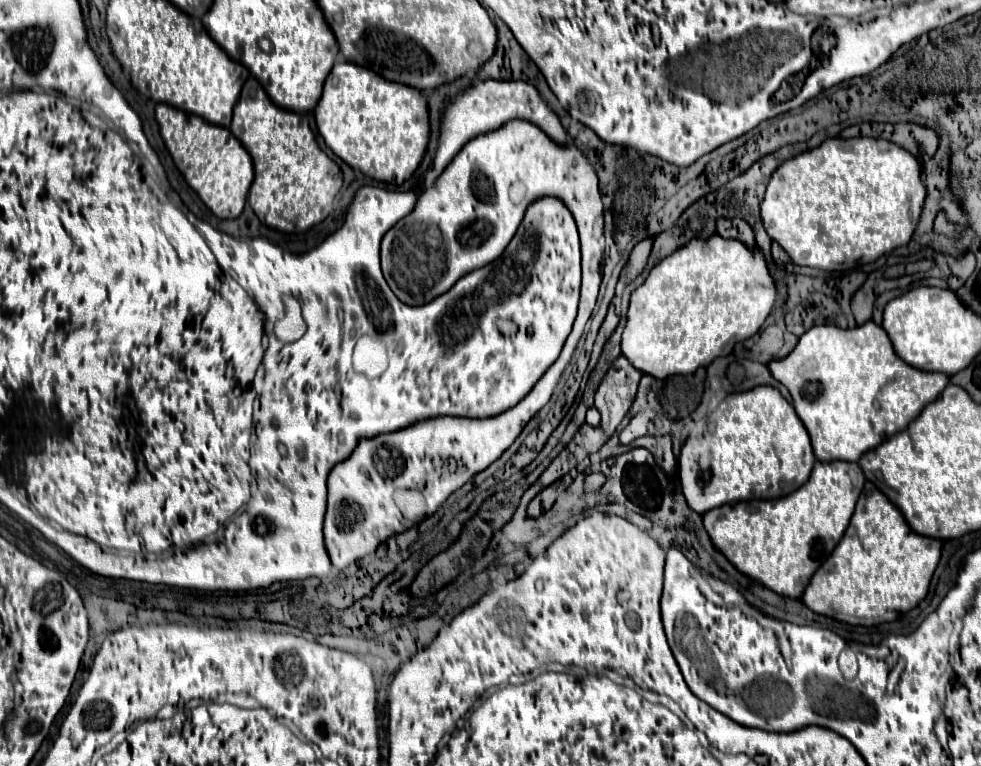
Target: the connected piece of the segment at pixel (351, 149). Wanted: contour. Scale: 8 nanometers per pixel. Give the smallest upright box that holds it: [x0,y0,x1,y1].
[314,63,428,185]

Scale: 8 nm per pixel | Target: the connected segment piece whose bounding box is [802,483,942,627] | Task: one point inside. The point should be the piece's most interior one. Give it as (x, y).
(881, 568)

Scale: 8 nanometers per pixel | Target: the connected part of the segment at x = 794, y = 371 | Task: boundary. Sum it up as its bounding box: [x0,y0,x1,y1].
[770,321,948,461]

